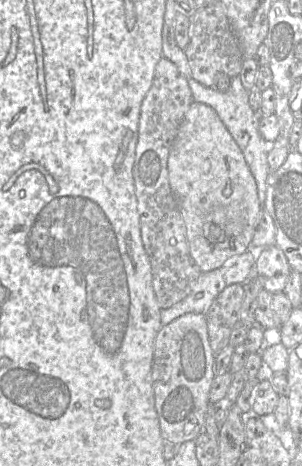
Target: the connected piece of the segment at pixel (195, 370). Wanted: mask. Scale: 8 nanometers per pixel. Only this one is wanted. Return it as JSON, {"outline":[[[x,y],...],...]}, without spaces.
{"outline":[[[186,313],[159,330],[153,355],[152,385],[164,445],[166,442],[181,444],[195,440],[203,432],[215,377],[215,357],[202,313]]]}

